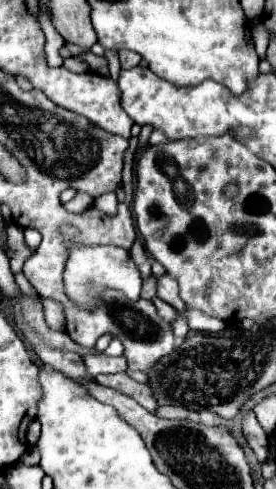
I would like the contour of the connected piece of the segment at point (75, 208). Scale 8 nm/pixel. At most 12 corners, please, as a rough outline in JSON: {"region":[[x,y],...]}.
{"region":[[77,192],[65,204],[69,212],[81,212],[93,204],[93,198],[85,192]]}

